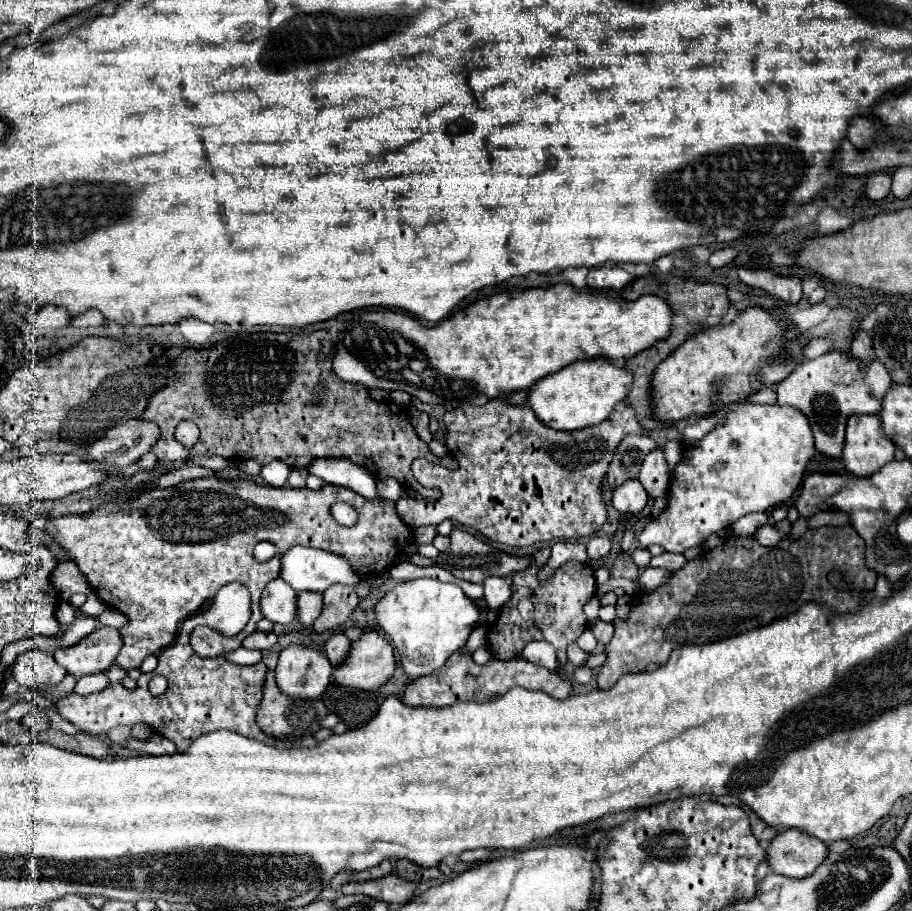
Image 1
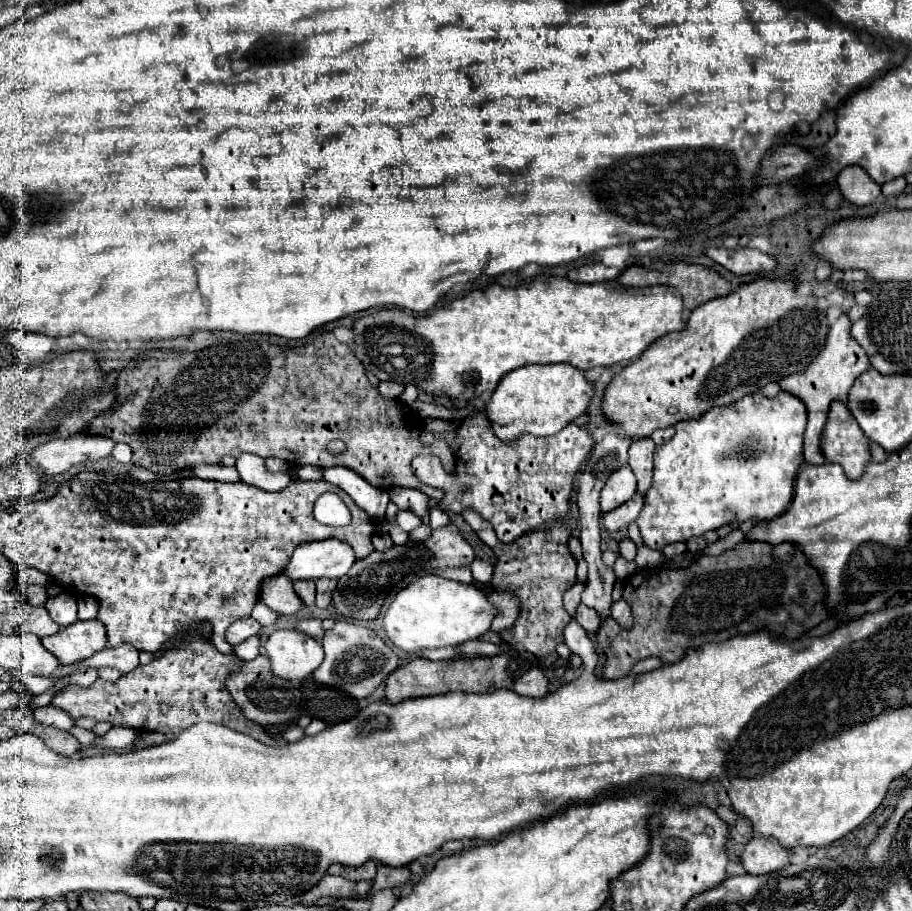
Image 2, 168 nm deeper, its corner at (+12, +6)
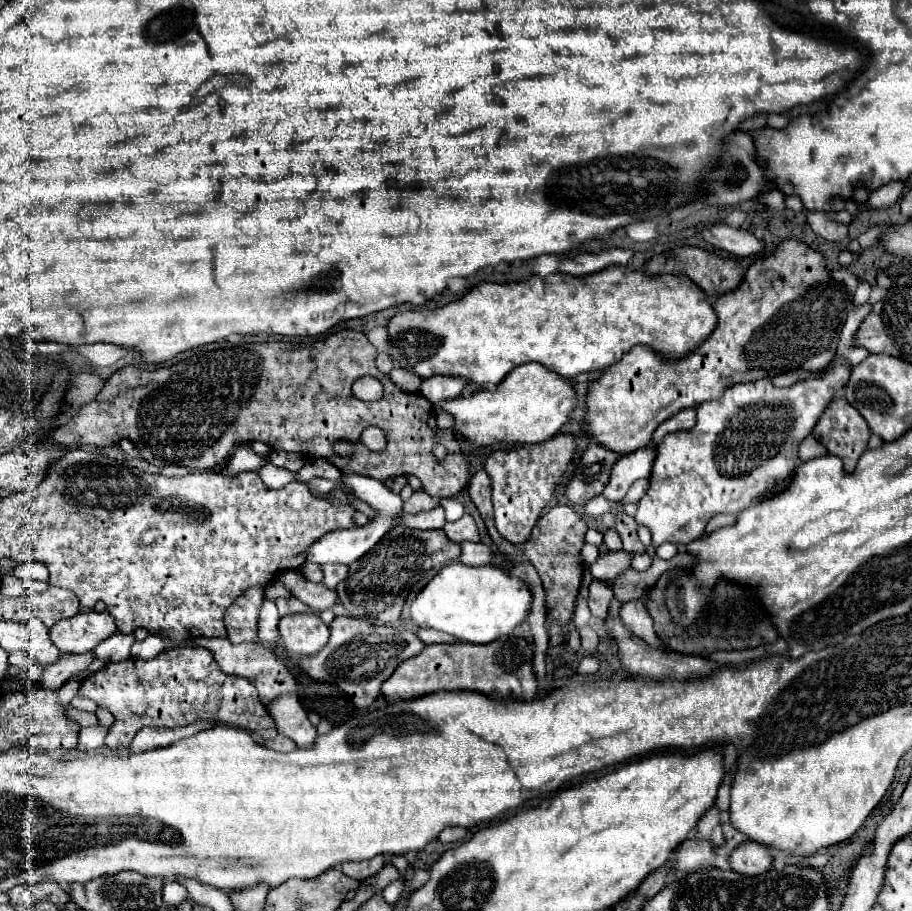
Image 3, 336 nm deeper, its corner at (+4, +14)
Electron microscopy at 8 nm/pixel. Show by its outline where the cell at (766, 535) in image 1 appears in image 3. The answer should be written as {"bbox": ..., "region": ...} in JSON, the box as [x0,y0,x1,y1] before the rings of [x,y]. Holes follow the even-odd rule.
{"bbox":[613,552,693,602],"region":[[[677,552],[671,560],[661,560],[659,556],[653,558],[653,564],[649,570],[645,572],[635,572],[635,570],[627,570],[623,576],[619,576],[615,580],[613,592],[617,596],[617,600],[621,602],[629,602],[629,600],[637,600],[643,598],[645,592],[657,582],[657,578],[673,568],[689,568],[693,566],[693,556],[689,552]]]}

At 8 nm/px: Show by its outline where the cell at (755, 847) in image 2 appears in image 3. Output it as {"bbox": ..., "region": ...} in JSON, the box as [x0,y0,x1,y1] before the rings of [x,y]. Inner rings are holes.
{"bbox":[729,840,773,876],"region":[[[749,840],[745,844],[739,844],[733,850],[729,862],[731,862],[731,870],[749,874],[749,876],[757,876],[757,874],[767,872],[773,866],[773,856],[771,856],[769,846]]]}

